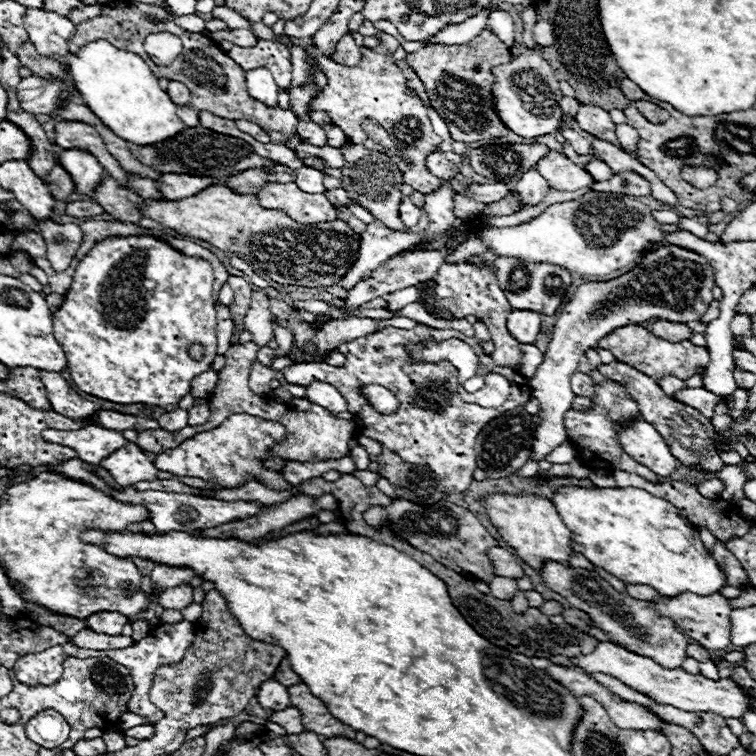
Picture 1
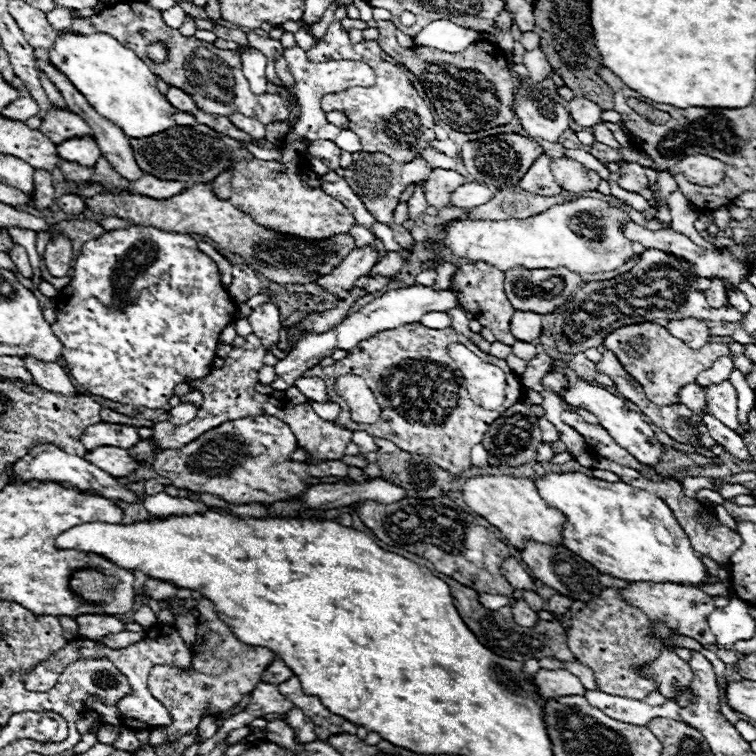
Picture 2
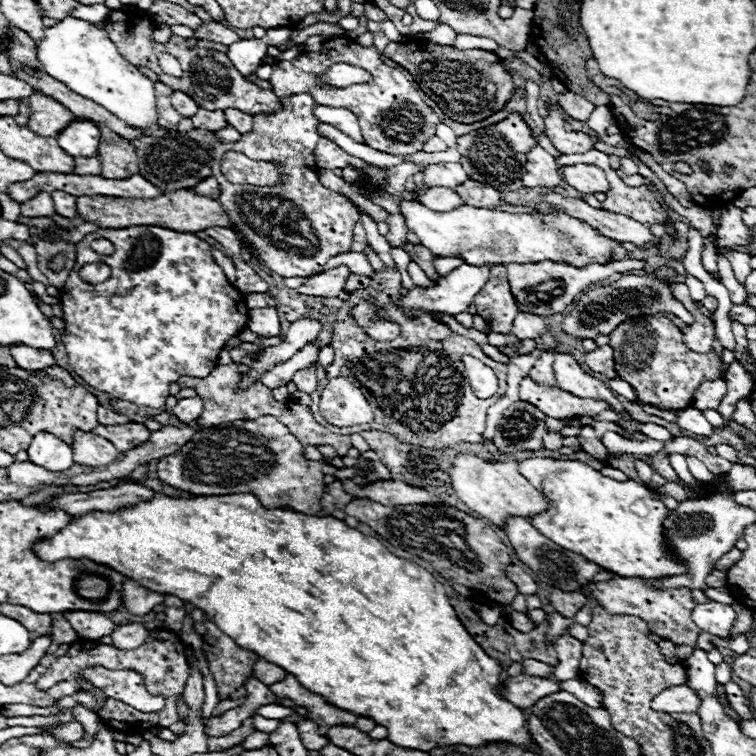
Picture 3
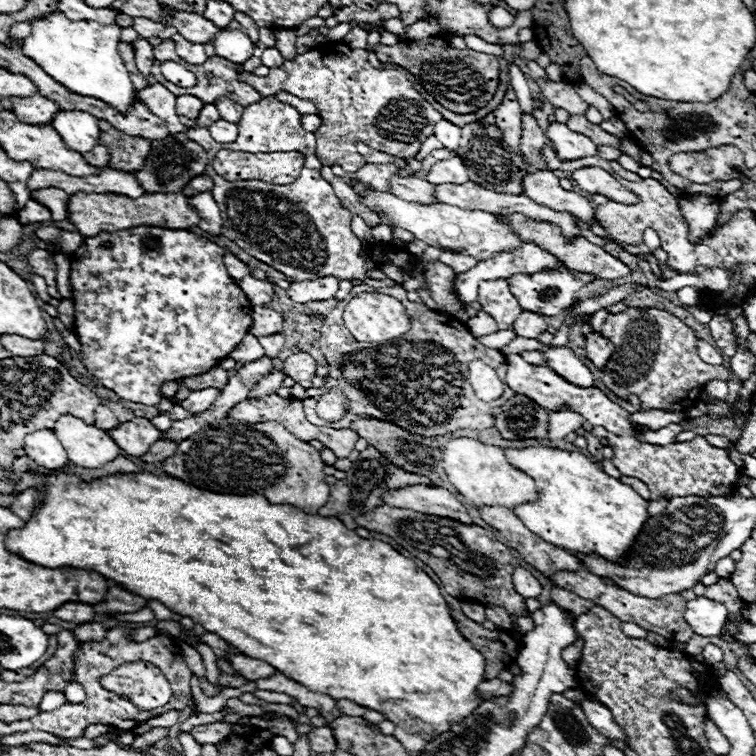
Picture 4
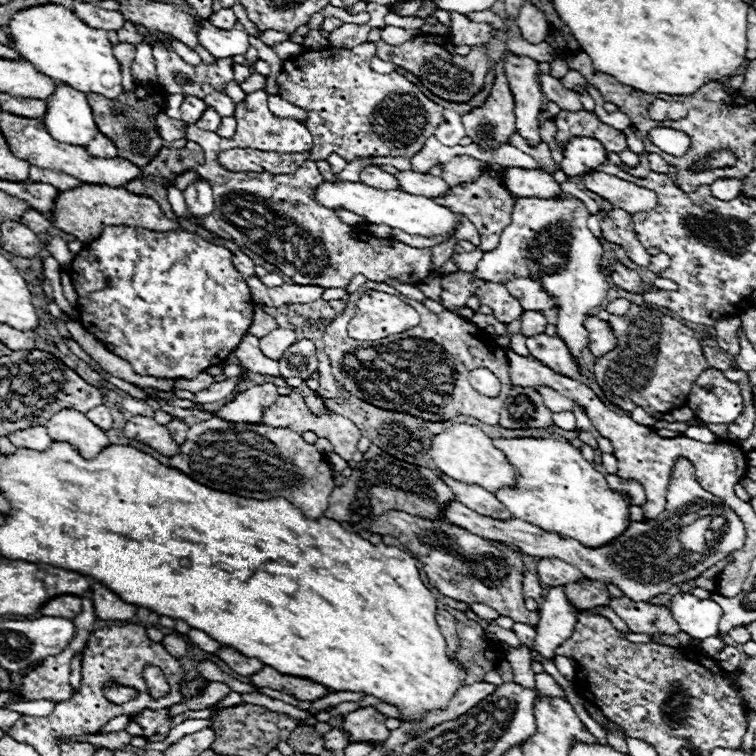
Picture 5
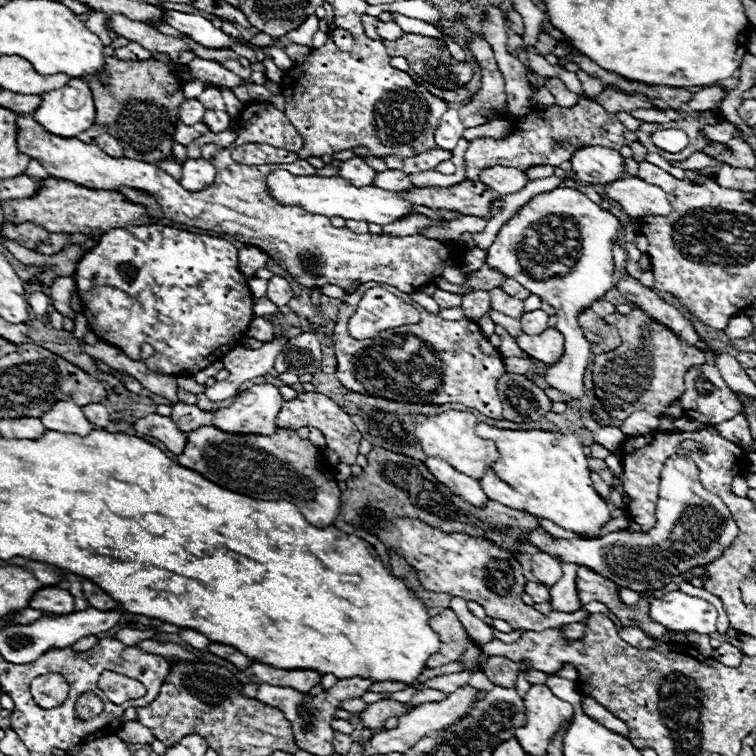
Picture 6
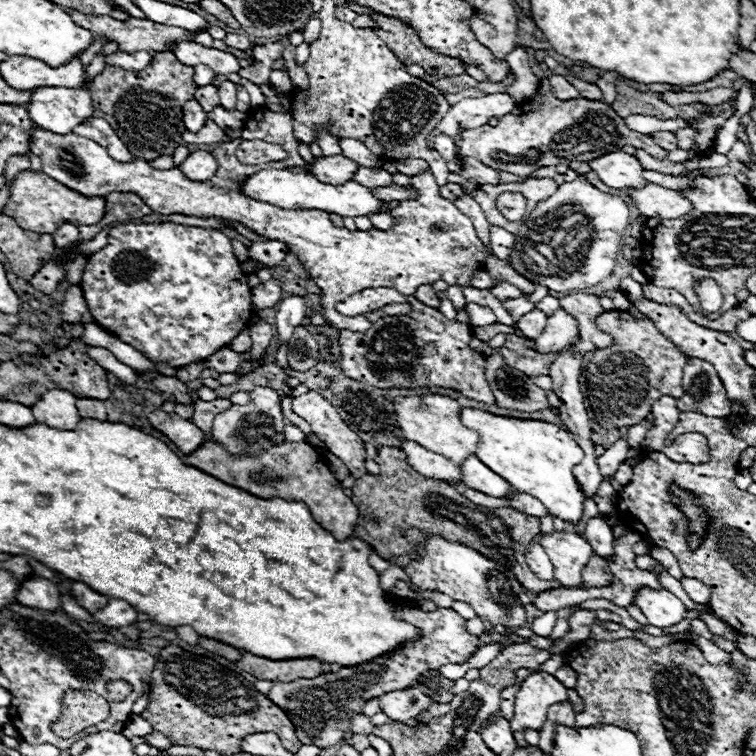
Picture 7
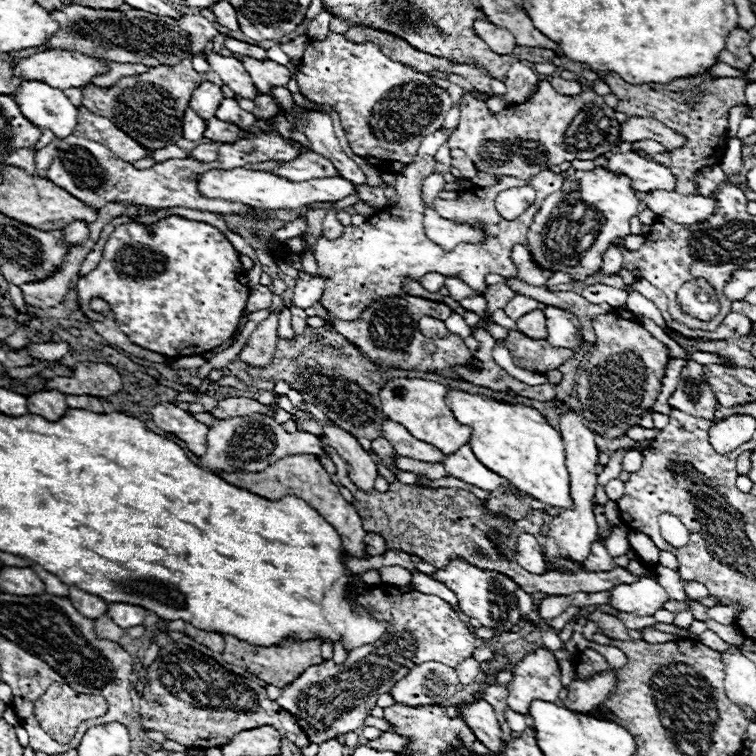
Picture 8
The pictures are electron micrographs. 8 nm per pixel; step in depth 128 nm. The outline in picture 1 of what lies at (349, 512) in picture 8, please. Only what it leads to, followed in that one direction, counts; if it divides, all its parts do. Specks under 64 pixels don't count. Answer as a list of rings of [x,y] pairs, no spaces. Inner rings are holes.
[[[234,414],[230,416],[222,426],[196,434],[194,438],[188,438],[182,442],[182,446],[164,450],[156,458],[156,466],[162,472],[172,472],[176,476],[190,476],[190,478],[202,478],[226,488],[238,488],[252,480],[254,476],[262,478],[266,488],[270,490],[290,490],[292,486],[284,480],[282,472],[266,470],[262,466],[264,458],[272,458],[268,454],[268,448],[272,444],[278,444],[284,438],[284,430],[276,422],[260,420],[256,416],[248,414]]]

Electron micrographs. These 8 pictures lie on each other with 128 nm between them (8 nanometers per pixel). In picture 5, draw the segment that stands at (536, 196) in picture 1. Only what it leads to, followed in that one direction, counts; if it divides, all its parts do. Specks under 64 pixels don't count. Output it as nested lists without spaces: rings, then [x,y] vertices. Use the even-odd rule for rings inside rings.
[[[512,56],[506,60],[508,84],[516,102],[516,130],[530,146],[540,142],[538,116],[542,112],[542,104],[546,102],[540,90],[536,64],[536,60],[526,56]]]

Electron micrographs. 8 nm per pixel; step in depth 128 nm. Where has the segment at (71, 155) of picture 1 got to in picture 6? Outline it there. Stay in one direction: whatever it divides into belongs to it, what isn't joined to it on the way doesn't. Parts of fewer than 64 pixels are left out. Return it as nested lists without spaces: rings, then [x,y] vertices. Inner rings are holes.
[[[70,80],[66,86],[56,88],[48,94],[42,94],[42,104],[34,112],[34,120],[38,120],[38,124],[50,130],[50,134],[58,134],[60,138],[76,138],[80,132],[88,130],[94,124],[94,114],[96,114],[96,108],[94,108],[94,100],[92,100],[88,82]]]

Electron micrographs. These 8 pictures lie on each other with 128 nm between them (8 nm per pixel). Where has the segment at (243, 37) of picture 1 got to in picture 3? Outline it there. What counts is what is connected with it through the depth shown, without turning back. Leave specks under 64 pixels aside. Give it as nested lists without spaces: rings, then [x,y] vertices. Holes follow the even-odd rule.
[[[204,22],[200,28],[196,28],[196,38],[220,42],[220,44],[226,44],[226,46],[240,40],[236,32],[232,32],[228,26],[220,24],[220,22]]]

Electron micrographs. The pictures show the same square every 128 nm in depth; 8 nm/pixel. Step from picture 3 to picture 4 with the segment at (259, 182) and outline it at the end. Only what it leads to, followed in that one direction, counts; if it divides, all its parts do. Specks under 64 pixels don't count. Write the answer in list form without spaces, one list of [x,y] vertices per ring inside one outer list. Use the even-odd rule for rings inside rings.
[[[220,150],[212,162],[214,170],[230,180],[262,180],[270,184],[294,182],[302,168],[299,152],[248,153]]]

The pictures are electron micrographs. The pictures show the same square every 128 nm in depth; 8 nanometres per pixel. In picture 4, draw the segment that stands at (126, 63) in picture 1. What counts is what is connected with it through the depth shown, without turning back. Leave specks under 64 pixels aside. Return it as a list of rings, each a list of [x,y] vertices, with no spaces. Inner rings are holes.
[[[48,14],[44,18],[32,20],[32,36],[24,38],[22,52],[34,58],[46,74],[56,82],[66,86],[70,92],[80,96],[98,98],[108,102],[118,112],[128,112],[134,102],[138,102],[138,90],[134,88],[130,74],[116,50],[120,42],[122,28],[118,24],[102,26],[90,20],[68,20],[64,14]]]

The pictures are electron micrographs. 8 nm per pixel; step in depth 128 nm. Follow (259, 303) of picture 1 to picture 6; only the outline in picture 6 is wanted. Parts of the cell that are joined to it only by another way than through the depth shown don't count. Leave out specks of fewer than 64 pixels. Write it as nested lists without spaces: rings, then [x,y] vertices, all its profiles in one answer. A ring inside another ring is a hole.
[[[254,316],[254,320],[250,322],[246,330],[246,336],[262,340],[262,342],[270,342],[274,338],[274,324],[262,316]]]

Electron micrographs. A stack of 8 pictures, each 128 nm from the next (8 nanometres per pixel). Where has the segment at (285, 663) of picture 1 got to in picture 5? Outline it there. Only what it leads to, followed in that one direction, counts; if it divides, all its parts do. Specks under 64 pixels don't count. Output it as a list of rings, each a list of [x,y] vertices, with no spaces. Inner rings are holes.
[[[222,648],[218,650],[218,656],[236,672],[236,674],[242,674],[242,676],[250,676],[250,674],[256,674],[258,670],[262,670],[262,662],[256,660],[256,658],[246,658],[242,656],[240,652],[232,650],[232,648]]]

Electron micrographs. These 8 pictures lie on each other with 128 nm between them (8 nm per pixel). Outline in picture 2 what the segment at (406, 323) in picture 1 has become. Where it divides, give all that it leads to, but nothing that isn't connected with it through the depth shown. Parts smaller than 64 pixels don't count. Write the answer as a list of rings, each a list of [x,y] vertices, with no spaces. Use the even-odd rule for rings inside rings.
[[[429,312],[423,315],[420,323],[433,329],[451,327],[451,319],[445,312]]]

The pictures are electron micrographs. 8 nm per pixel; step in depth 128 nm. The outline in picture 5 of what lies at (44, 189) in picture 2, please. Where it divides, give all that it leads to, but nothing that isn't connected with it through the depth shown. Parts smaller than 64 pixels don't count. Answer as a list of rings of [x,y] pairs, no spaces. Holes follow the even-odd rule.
[[[28,208],[20,222],[22,222],[24,226],[28,226],[34,234],[44,234],[44,232],[48,230],[48,226],[52,224],[50,220],[46,220],[46,218],[44,218],[44,214],[40,214],[40,212],[38,212],[38,210],[34,210],[34,208]]]

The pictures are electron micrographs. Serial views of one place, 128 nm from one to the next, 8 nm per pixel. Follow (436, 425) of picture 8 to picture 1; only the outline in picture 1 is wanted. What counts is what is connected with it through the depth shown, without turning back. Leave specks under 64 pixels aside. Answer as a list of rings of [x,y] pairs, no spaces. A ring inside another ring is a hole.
[[[494,494],[494,496],[486,496],[484,506],[488,510],[490,522],[496,526],[502,540],[510,544],[516,550],[516,556],[520,556],[538,574],[548,560],[570,566],[572,532],[568,530],[568,526],[562,522],[556,508],[548,500],[540,496],[522,496],[522,494],[520,496]]]

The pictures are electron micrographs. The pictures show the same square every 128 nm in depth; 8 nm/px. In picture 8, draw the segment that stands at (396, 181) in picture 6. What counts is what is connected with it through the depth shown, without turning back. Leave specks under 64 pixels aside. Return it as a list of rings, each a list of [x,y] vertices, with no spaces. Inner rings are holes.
[[[310,112],[308,118],[300,122],[298,130],[308,136],[314,152],[318,152],[334,162],[334,166],[340,170],[342,178],[354,182],[356,186],[366,182],[366,176],[360,170],[360,166],[352,158],[348,158],[348,154],[342,150],[338,138],[334,134],[334,128],[332,128],[332,118],[328,114]]]

